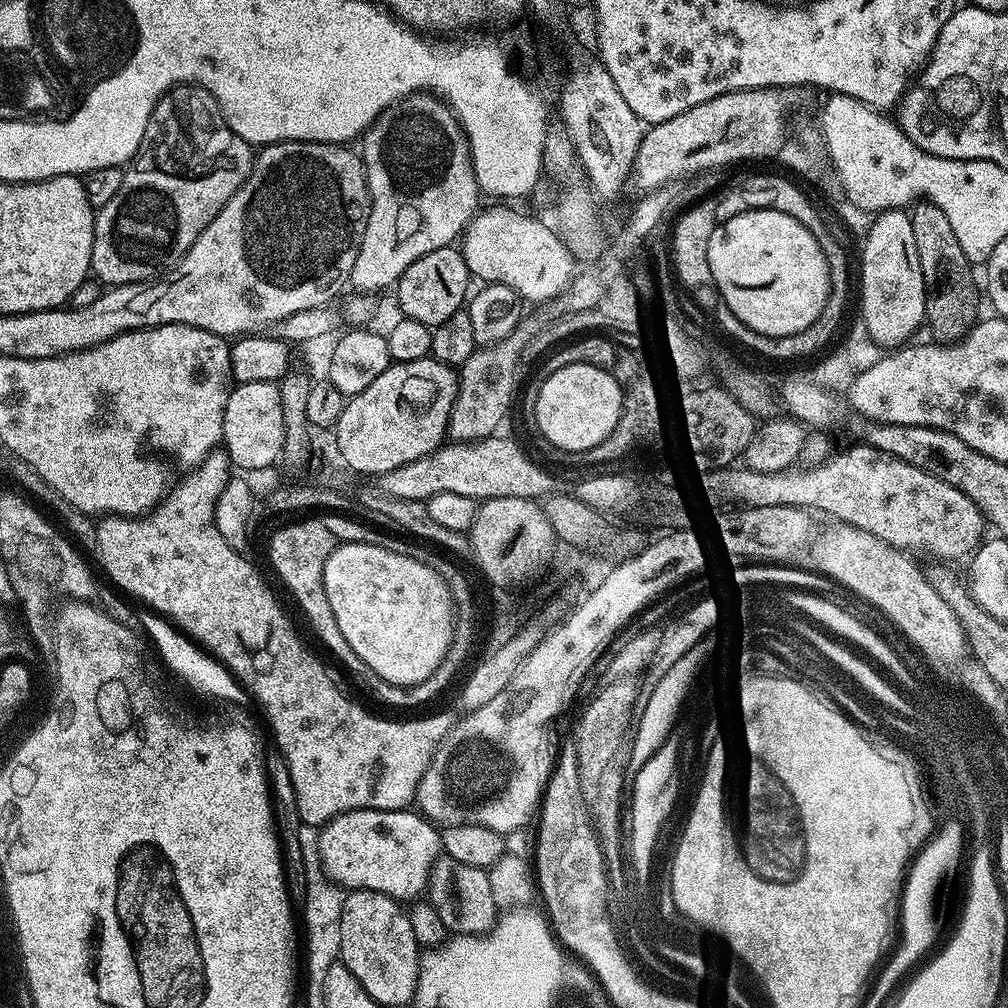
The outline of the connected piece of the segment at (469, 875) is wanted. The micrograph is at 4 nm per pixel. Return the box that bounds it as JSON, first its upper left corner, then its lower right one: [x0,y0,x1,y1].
[426,854,498,936]

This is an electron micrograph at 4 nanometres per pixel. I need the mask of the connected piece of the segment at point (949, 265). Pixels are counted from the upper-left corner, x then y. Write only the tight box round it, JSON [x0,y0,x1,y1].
[911,202,982,344]

